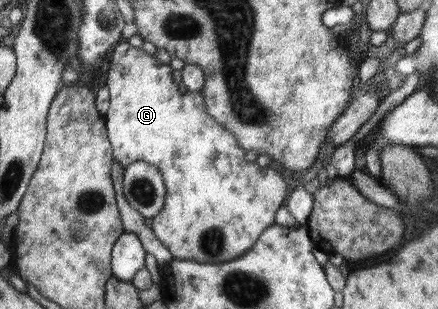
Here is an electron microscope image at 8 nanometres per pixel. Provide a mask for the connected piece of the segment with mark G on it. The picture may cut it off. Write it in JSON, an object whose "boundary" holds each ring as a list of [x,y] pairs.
{"boundary":[[[122,40],[114,47],[112,56],[110,56],[110,64],[108,64],[108,72],[106,72],[106,88],[110,92],[110,107],[104,115],[113,161],[116,161],[118,165],[122,165],[122,168],[128,167],[132,162],[143,161],[154,166],[160,172],[166,187],[166,197],[164,207],[152,218],[151,229],[158,238],[160,245],[166,246],[172,253],[173,258],[180,260],[192,259],[196,262],[212,265],[218,262],[231,261],[232,258],[236,259],[242,256],[260,238],[266,228],[275,224],[276,211],[283,206],[284,200],[287,200],[286,194],[288,192],[286,190],[288,190],[288,184],[276,170],[272,170],[268,166],[261,168],[256,162],[250,163],[244,160],[245,152],[238,145],[234,135],[207,113],[202,93],[186,91],[185,94],[182,94],[182,92],[179,92],[177,84],[172,79],[172,72],[173,68],[170,65],[159,63],[155,56],[146,53],[140,47],[129,45],[126,40]]]}

